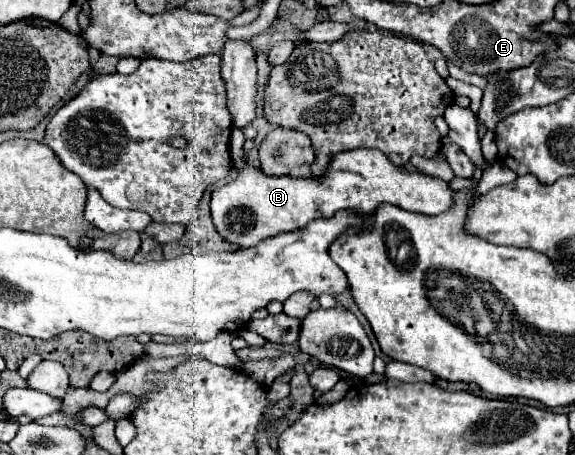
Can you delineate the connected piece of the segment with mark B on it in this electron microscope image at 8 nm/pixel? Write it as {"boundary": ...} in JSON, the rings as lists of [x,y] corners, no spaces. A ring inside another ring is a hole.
{"boundary":[[[232,129],[230,157],[238,177],[212,193],[212,219],[218,233],[240,247],[254,247],[264,239],[304,229],[310,221],[320,217],[332,217],[338,211],[352,211],[356,215],[368,215],[380,203],[392,203],[406,211],[440,215],[452,209],[454,191],[448,181],[430,177],[424,173],[410,173],[404,167],[396,167],[378,149],[352,149],[330,157],[326,171],[320,177],[274,177],[248,165],[244,153],[244,133]]]}

